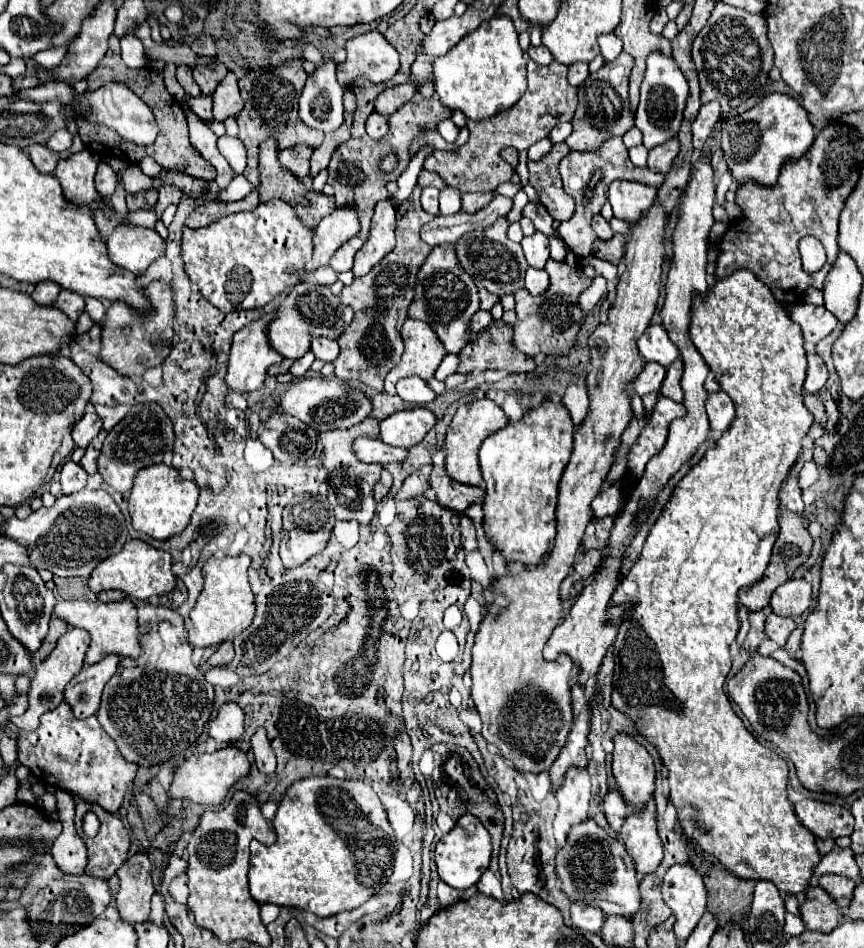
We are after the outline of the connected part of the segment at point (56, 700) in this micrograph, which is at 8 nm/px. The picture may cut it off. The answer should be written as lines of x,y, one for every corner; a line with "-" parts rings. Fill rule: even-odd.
70,629
66,631
54,651
42,661
36,665
36,671
34,671
34,679
32,679
32,685
30,685
30,693
28,693
28,711
20,717
10,717
10,721
18,727
18,729
26,729
26,731
34,731
38,727
38,719
42,713
48,713
52,709
56,709
62,699
64,699
64,687
68,685
68,681
72,679
74,673
78,673
84,665
84,653
88,649
88,643
90,643
90,635
88,631
82,631
82,629

